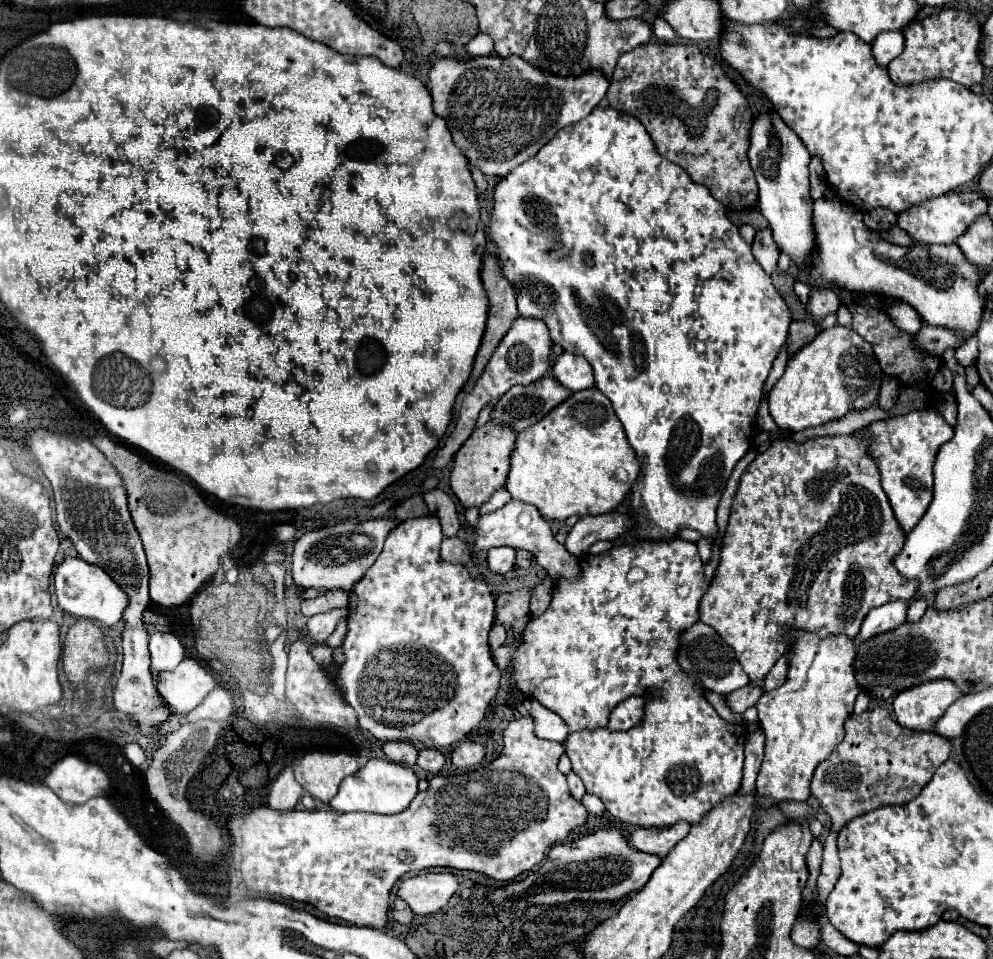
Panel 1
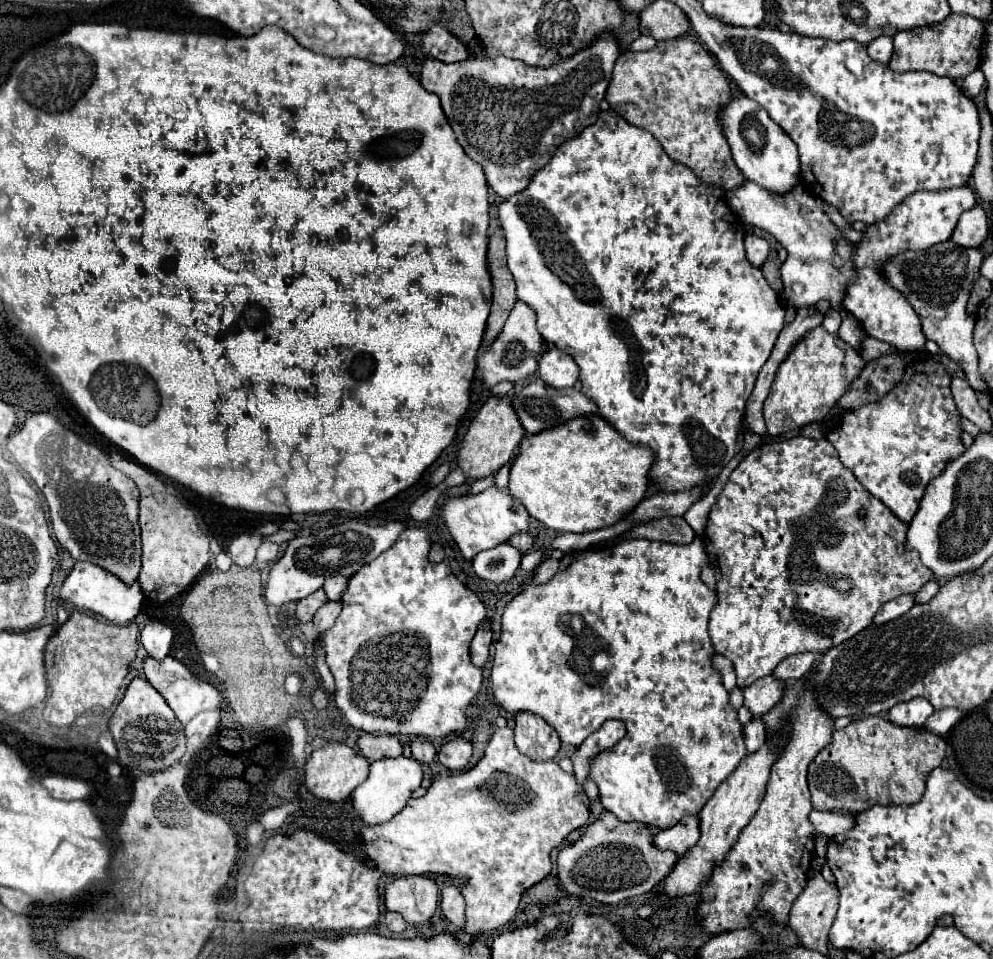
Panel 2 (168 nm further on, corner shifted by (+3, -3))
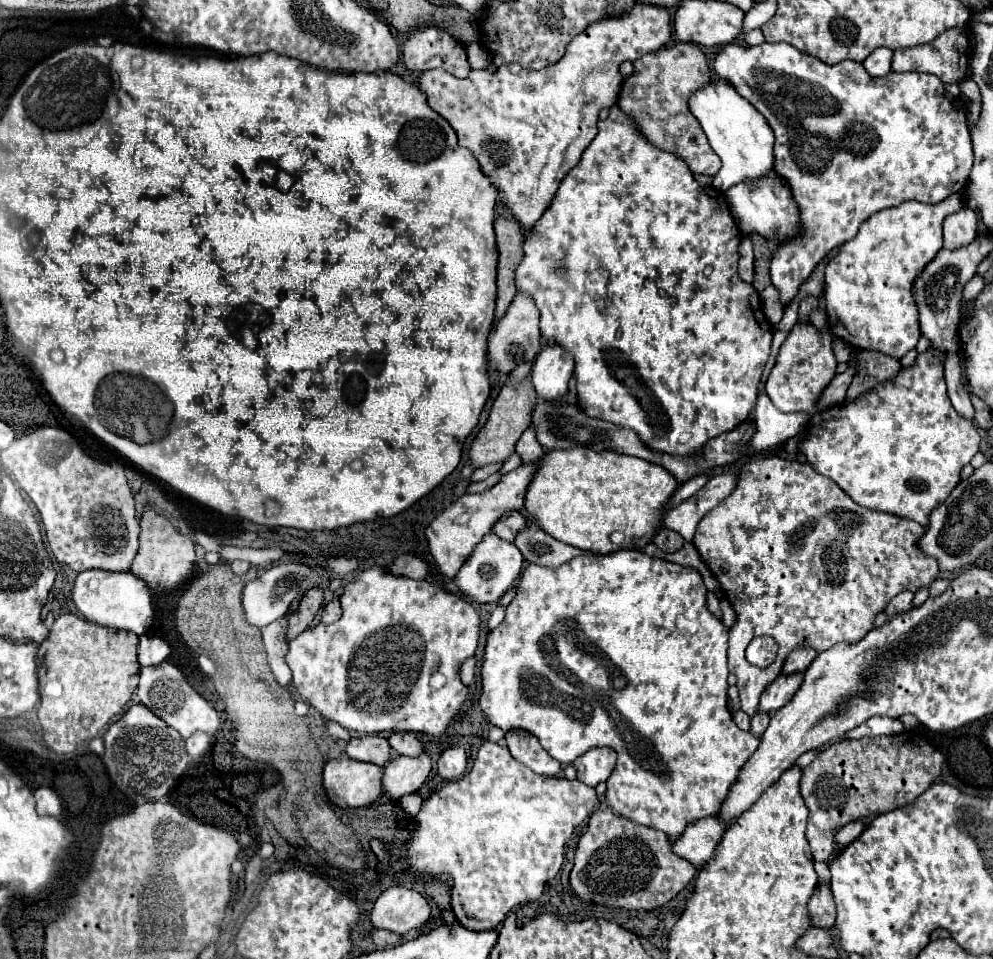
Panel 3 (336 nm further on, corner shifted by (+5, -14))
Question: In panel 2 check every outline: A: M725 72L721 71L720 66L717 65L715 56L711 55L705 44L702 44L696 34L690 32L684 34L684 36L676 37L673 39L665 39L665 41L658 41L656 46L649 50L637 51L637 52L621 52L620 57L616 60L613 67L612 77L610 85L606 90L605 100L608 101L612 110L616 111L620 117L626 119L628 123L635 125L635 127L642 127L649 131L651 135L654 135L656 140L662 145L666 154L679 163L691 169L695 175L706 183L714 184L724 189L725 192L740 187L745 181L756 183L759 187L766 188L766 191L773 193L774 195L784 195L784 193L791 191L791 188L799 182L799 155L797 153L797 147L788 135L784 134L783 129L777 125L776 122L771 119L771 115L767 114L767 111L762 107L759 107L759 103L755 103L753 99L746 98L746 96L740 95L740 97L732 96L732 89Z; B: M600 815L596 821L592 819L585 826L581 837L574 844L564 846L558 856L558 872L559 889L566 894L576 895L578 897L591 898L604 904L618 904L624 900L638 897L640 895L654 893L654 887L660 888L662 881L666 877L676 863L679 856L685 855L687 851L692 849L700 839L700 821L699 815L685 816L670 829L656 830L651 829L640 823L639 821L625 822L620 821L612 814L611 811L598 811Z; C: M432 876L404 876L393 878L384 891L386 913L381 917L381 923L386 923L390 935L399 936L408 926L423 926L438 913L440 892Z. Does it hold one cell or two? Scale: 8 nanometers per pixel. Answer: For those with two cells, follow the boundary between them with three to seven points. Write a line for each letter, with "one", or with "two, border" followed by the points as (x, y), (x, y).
A: two, border (733, 96), (716, 115), (729, 147), (730, 157), (747, 180)
B: two, border (654, 831), (652, 834), (653, 842), (659, 848), (673, 850), (679, 855)
C: two, border (386, 912), (397, 912), (409, 925)

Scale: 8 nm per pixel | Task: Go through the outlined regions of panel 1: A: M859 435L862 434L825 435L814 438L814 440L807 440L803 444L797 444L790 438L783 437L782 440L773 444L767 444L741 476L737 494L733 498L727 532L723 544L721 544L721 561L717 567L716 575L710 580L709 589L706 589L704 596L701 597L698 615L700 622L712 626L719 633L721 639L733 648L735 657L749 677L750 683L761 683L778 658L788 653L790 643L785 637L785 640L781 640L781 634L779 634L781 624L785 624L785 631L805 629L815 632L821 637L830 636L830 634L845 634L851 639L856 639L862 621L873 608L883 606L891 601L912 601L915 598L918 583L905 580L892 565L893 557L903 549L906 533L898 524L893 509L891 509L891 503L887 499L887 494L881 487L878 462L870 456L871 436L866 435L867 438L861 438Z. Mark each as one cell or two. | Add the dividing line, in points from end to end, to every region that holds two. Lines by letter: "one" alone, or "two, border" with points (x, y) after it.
A: one

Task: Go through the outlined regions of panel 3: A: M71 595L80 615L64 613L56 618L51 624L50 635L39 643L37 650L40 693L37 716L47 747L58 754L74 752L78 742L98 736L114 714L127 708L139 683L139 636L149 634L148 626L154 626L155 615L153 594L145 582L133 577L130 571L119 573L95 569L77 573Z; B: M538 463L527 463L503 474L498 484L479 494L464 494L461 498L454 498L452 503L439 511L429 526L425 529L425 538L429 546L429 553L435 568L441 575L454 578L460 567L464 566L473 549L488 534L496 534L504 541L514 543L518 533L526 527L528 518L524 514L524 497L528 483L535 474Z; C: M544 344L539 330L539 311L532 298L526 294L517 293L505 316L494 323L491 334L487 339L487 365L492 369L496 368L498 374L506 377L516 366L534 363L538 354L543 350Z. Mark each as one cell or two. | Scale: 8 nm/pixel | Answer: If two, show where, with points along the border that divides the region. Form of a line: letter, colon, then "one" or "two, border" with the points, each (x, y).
A: two, border (79, 615), (99, 625), (132, 631), (138, 637)
B: two, border (523, 512), (515, 510), (509, 512), (497, 523), (492, 530), (493, 532)
C: one

